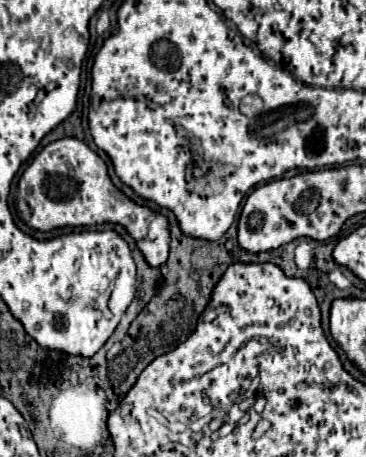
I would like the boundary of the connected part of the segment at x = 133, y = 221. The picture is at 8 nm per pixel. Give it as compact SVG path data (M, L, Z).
M66 136L42 148L18 182L18 196L30 206L30 226L34 230L54 230L64 226L90 226L102 222L122 224L136 240L150 266L162 266L168 258L170 230L168 218L148 206L136 204L118 190L106 170L106 162L82 140Z

